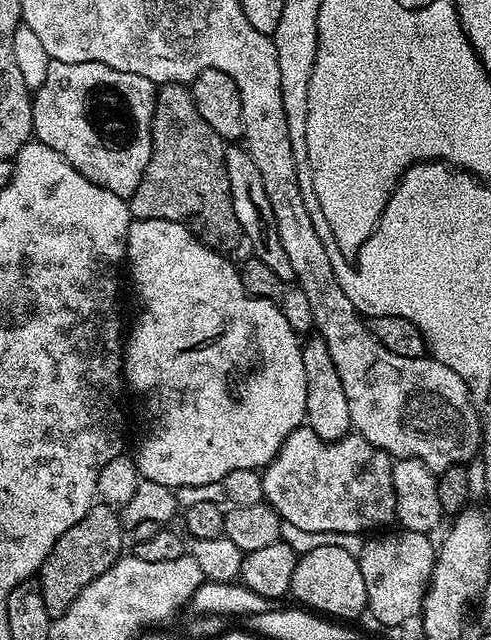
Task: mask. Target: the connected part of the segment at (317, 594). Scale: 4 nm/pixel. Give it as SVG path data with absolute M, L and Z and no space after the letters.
M322 545L296 558L289 595L296 599L296 604L339 621L353 621L349 619L367 611L365 577L361 577L359 560L337 545Z

